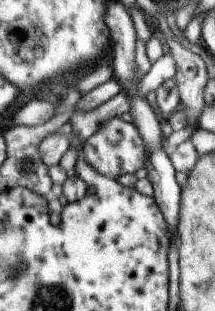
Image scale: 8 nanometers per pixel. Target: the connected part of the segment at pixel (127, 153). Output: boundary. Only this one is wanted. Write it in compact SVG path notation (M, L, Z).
M121 115L104 122L100 129L88 139L83 141L82 149L87 155L87 160L103 175L117 179L121 174L135 174L137 170L145 167L146 142L138 131L138 126L133 122L125 122Z

